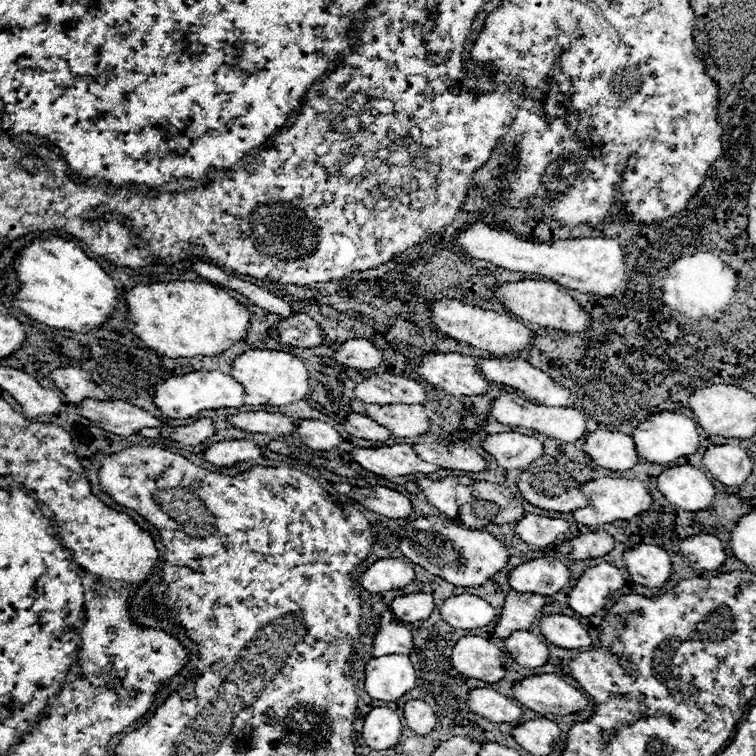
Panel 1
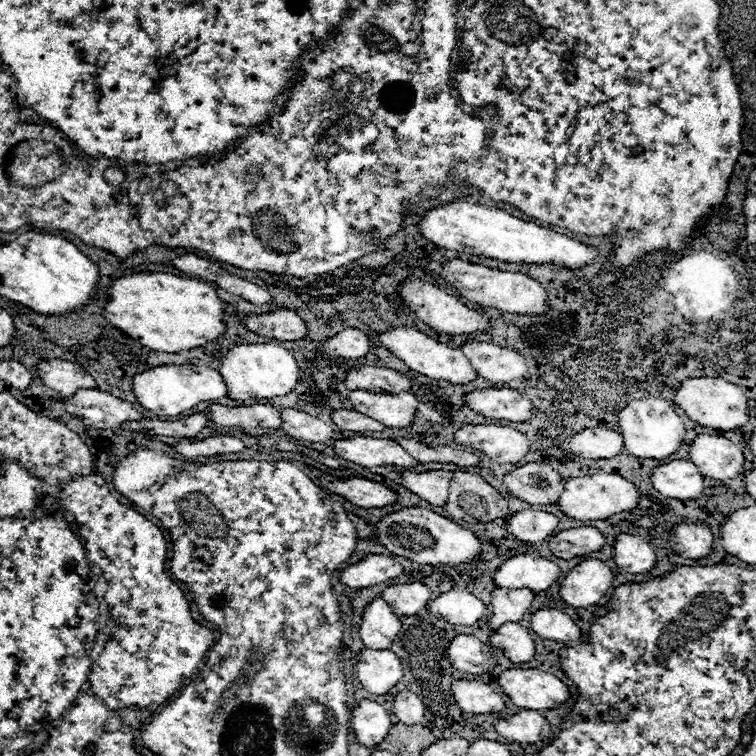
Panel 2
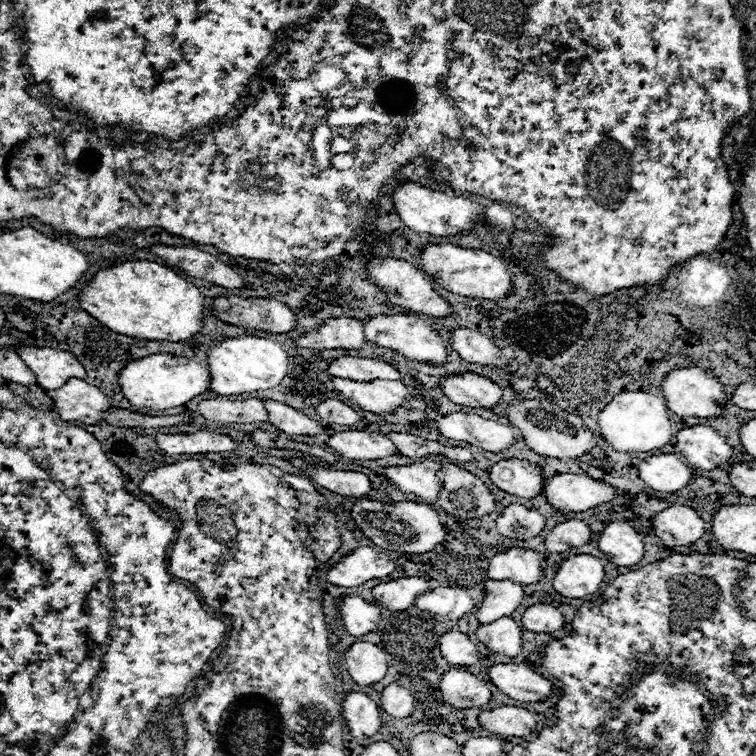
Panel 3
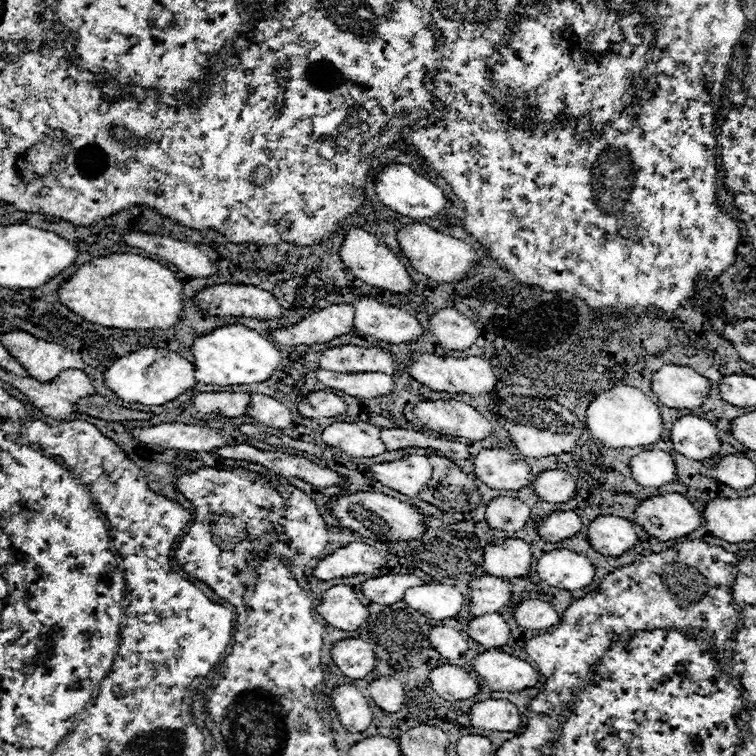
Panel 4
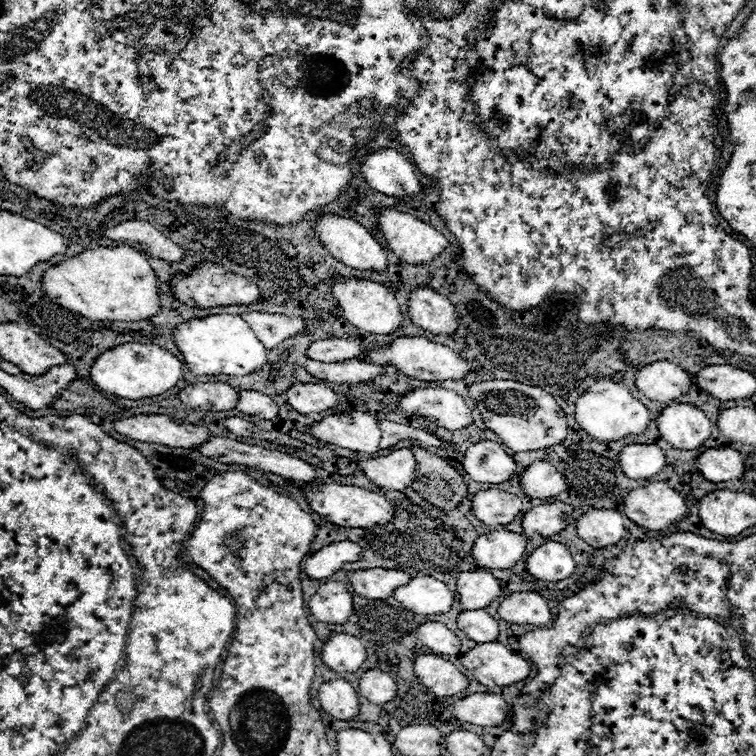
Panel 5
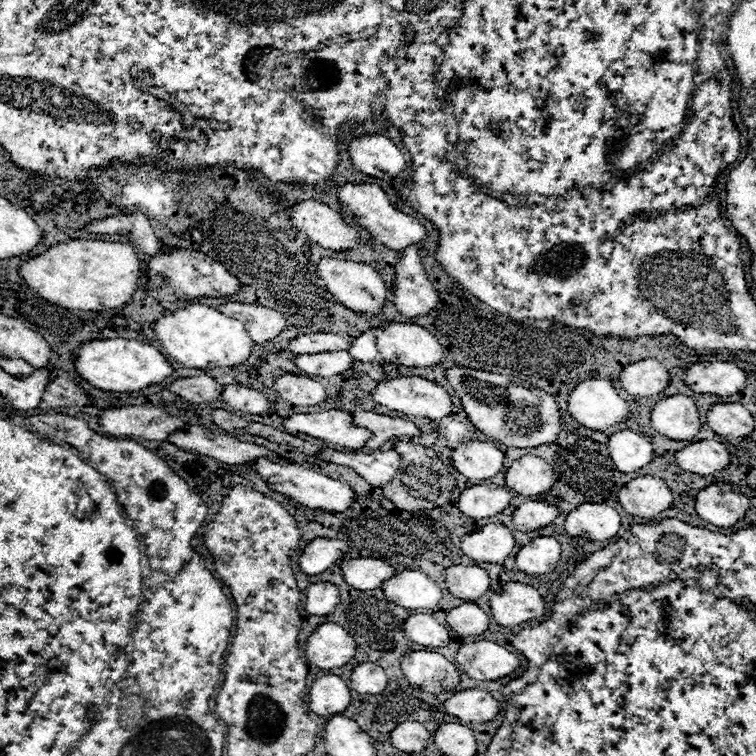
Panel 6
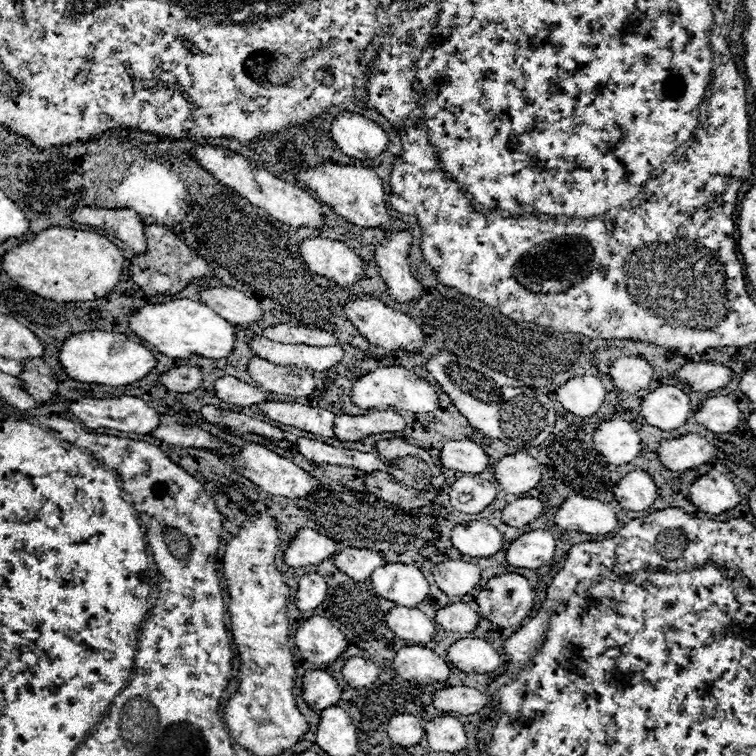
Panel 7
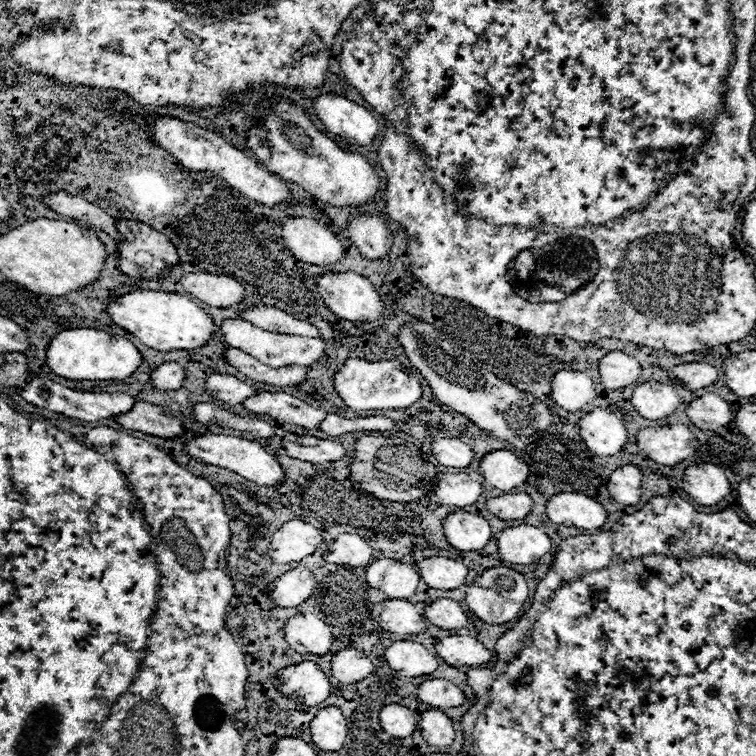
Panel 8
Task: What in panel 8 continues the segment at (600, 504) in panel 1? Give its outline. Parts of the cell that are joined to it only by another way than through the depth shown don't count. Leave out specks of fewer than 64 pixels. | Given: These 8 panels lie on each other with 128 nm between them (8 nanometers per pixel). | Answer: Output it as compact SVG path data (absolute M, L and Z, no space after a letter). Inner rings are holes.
M494 450L486 454L480 462L480 472L484 480L504 492L510 492L512 488L524 484L528 480L528 470L529 464L508 450Z

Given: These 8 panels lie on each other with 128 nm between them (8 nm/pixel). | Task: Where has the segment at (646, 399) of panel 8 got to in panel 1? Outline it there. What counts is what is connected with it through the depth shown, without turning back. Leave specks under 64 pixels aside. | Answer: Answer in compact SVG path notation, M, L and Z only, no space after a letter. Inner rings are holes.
M710 446L702 460L714 480L726 486L740 486L752 472L752 460L740 446Z

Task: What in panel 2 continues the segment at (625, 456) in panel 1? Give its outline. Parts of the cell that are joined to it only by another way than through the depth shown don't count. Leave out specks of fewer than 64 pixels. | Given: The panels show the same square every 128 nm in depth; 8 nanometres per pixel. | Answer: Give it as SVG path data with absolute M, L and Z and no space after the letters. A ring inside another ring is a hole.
M586 428L582 432L572 434L566 440L566 450L570 450L574 456L580 458L614 458L618 454L624 454L624 438L616 430L608 428Z

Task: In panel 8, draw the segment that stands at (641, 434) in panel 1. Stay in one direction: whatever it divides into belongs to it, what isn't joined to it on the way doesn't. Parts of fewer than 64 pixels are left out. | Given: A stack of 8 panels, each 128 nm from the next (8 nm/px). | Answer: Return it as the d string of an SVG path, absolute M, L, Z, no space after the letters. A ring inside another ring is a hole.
M560 370L552 380L552 400L568 410L584 410L586 404L596 398L596 384L584 372Z

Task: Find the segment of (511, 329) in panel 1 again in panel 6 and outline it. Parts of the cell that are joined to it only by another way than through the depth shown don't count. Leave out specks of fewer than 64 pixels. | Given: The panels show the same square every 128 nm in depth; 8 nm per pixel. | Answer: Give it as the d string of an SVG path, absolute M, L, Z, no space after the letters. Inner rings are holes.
M306 200L296 204L290 212L290 218L292 224L302 230L302 234L306 234L322 248L336 252L360 248L360 236L356 228L346 224L334 208L318 200Z

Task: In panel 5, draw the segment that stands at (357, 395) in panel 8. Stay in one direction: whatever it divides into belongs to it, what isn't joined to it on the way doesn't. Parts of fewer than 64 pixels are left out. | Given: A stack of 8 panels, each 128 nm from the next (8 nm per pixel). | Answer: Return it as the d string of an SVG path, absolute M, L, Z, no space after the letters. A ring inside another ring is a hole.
M416 388L398 406L414 418L426 418L446 430L462 430L474 422L468 404L456 392L444 388Z

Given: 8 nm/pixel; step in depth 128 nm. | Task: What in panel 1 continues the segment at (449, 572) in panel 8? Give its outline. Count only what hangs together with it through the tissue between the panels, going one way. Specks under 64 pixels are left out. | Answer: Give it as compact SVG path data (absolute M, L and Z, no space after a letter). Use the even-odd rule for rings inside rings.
M512 590L504 600L504 608L494 628L494 634L498 638L508 638L514 630L530 630L530 626L538 620L542 608L542 594L518 594Z

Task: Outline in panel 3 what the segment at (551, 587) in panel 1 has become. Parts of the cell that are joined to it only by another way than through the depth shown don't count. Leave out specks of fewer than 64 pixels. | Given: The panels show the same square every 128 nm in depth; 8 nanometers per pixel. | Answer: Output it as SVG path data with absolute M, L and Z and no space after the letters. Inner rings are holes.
M510 548L508 552L490 558L488 578L492 580L512 580L514 584L536 584L544 578L544 568L540 556L534 550Z

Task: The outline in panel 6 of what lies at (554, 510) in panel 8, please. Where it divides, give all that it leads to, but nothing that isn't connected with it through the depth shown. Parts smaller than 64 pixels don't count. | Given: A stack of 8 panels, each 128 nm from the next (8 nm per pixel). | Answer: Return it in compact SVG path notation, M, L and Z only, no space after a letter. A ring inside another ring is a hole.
M580 504L566 516L564 522L570 536L580 536L586 540L608 540L618 534L620 526L620 514L606 504Z

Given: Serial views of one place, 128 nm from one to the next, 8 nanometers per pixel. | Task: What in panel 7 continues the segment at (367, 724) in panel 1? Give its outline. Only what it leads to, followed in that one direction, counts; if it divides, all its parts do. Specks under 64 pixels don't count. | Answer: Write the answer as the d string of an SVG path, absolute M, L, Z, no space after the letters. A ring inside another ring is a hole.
M308 670L302 678L302 698L316 712L328 706L336 706L340 702L340 696L340 684L336 684L336 678L324 670Z

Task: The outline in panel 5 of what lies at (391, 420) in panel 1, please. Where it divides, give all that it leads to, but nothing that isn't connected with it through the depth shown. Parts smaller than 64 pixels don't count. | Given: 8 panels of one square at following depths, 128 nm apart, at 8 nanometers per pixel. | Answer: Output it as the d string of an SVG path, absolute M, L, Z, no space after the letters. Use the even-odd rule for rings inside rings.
M308 360L306 368L318 380L334 382L334 384L362 384L362 382L372 382L376 376L384 374L384 366L380 366L380 364L366 364L366 362L328 364L328 362Z

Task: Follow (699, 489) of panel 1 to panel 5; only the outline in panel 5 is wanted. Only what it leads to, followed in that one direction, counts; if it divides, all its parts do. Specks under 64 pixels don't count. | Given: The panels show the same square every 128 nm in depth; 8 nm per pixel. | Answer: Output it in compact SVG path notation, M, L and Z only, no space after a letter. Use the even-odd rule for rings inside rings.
M628 444L620 454L620 468L632 480L648 480L664 466L666 456L656 444Z

